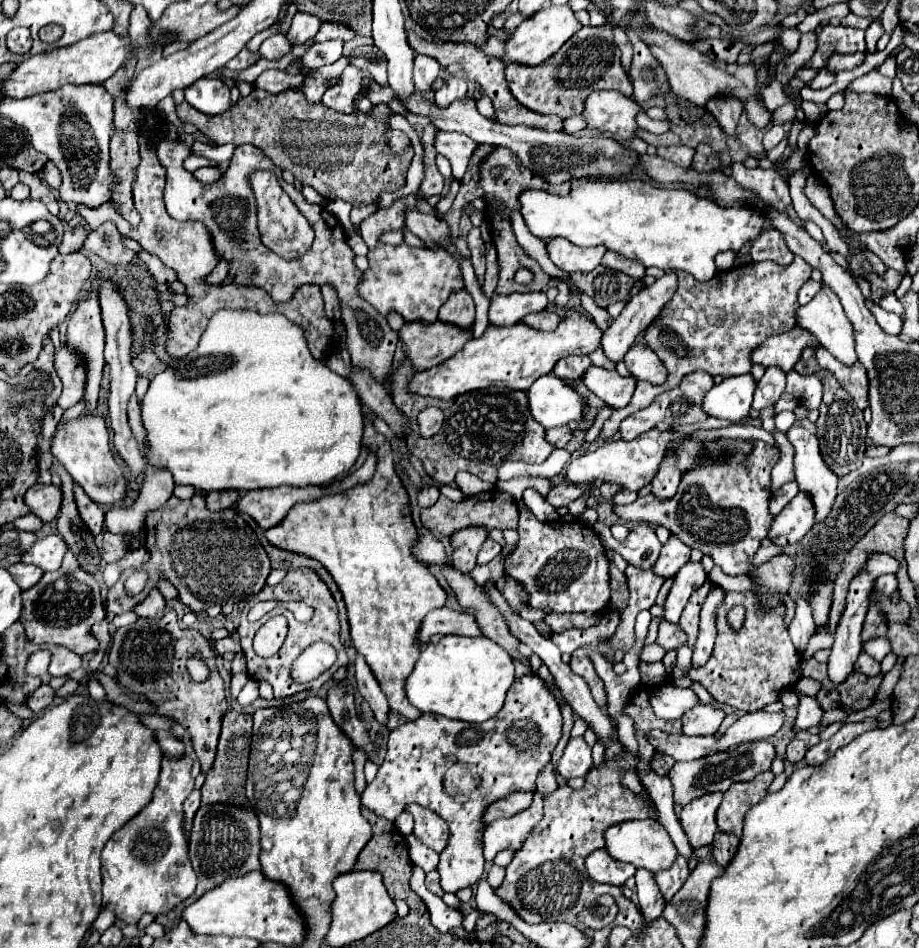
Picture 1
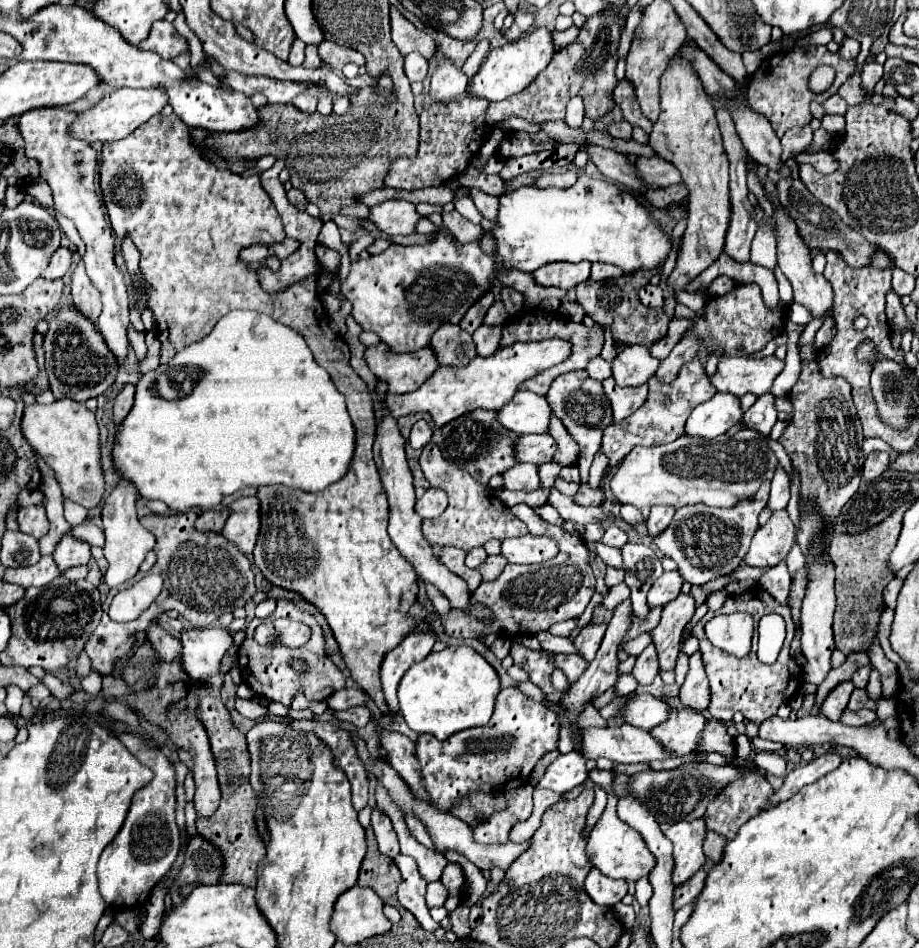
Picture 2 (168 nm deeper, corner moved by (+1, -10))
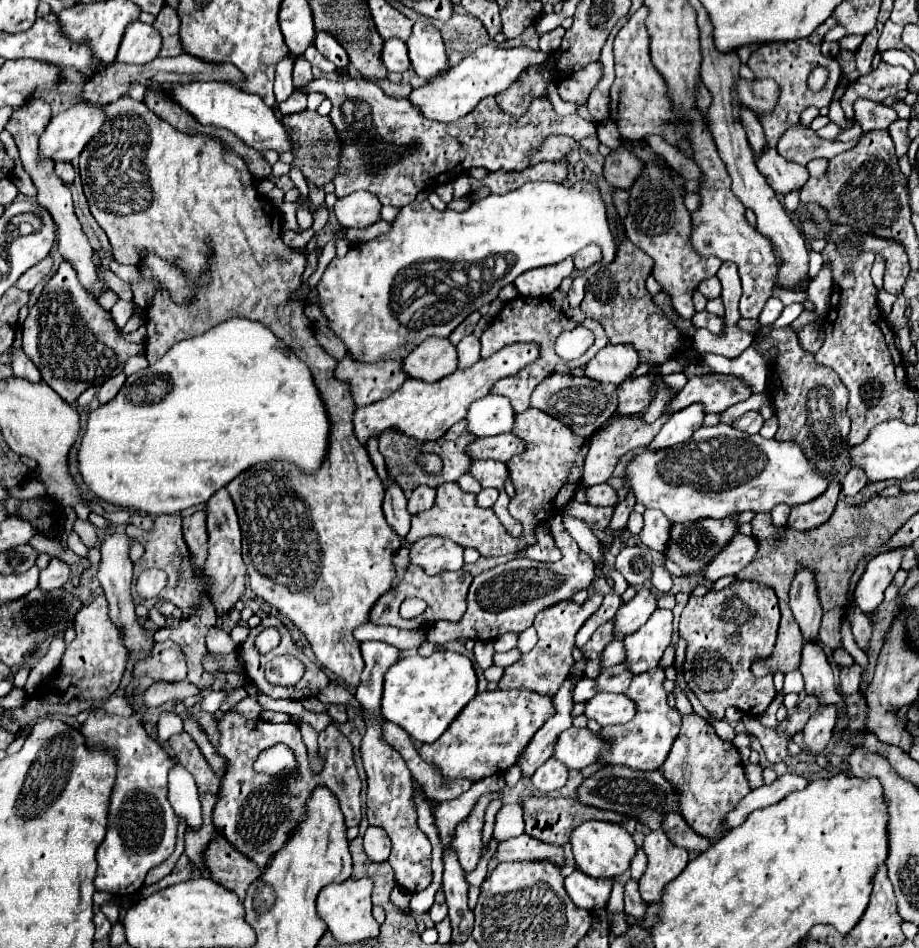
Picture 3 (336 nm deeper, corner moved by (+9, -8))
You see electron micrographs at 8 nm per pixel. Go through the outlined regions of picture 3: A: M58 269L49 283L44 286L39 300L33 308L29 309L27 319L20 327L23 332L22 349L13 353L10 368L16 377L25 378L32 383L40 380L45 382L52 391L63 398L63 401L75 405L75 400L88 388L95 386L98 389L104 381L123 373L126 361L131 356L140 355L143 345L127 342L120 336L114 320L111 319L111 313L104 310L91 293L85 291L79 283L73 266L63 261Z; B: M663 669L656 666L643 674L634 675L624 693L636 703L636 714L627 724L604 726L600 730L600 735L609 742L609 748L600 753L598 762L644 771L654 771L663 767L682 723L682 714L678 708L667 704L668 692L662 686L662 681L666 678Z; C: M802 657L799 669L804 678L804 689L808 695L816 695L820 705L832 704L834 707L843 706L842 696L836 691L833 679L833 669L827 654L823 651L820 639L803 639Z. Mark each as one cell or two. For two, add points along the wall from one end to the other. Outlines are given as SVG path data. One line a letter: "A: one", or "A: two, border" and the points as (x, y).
A: two, border (22, 349), (22, 352), (38, 369), (41, 379)
B: one
C: one

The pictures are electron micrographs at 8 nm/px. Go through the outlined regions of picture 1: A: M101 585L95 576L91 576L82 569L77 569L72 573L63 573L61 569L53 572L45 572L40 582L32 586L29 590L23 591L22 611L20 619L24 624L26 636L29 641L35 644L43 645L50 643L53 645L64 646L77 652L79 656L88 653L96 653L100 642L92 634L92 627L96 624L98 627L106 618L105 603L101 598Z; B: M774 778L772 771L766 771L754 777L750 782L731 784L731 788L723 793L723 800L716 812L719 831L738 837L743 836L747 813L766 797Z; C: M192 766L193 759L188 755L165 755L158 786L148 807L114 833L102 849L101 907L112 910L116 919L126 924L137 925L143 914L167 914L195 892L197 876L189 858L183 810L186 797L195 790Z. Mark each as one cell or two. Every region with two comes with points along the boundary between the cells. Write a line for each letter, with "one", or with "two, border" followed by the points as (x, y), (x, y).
A: one
B: one
C: one

